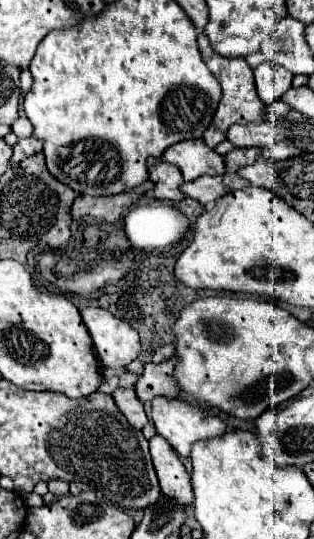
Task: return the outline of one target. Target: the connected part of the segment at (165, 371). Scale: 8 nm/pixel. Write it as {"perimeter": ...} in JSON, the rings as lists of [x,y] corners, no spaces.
{"perimeter":[[[170,358],[162,364],[146,364],[144,376],[136,382],[136,396],[142,402],[150,402],[156,396],[176,398],[180,396],[178,382],[174,382],[174,368],[178,360]]]}

